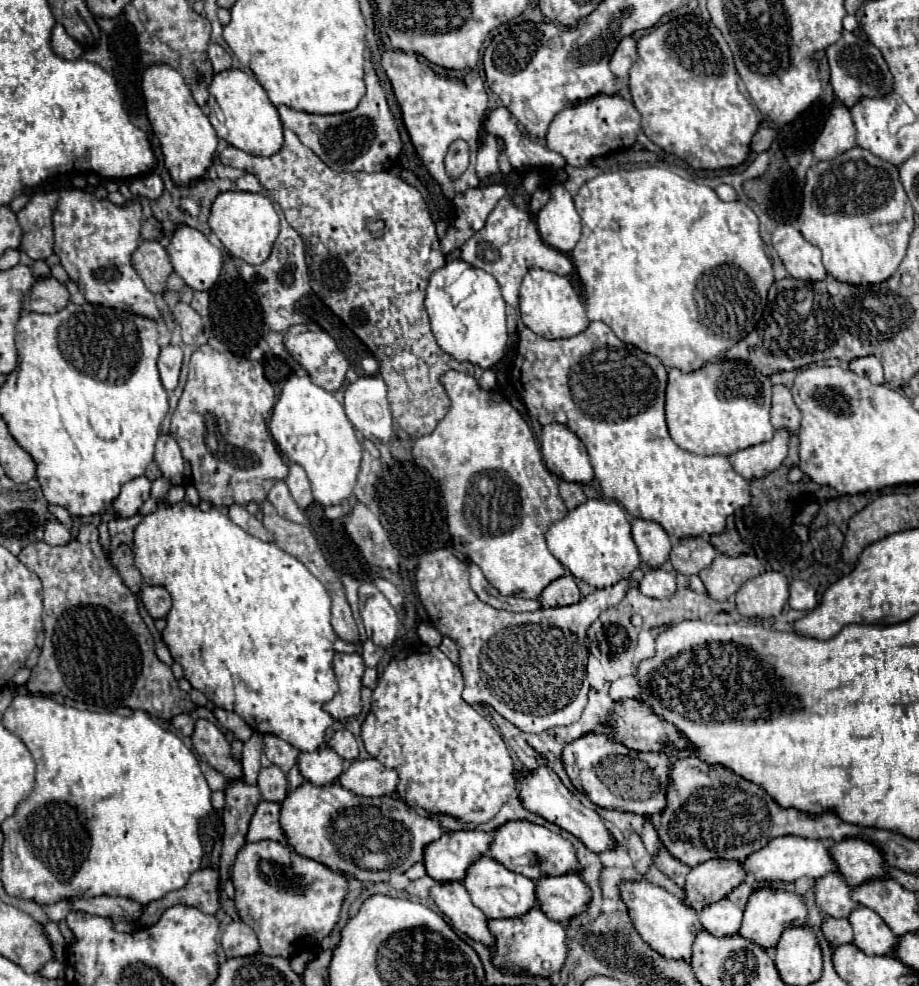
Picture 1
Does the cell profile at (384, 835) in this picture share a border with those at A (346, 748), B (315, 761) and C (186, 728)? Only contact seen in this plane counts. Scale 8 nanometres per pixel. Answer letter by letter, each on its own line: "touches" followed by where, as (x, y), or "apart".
A: apart
B: touches (320, 785)
C: apart

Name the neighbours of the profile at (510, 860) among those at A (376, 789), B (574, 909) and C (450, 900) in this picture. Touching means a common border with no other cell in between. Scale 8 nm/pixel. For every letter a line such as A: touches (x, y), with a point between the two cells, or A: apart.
A: apart
B: touches (556, 875)
C: apart

